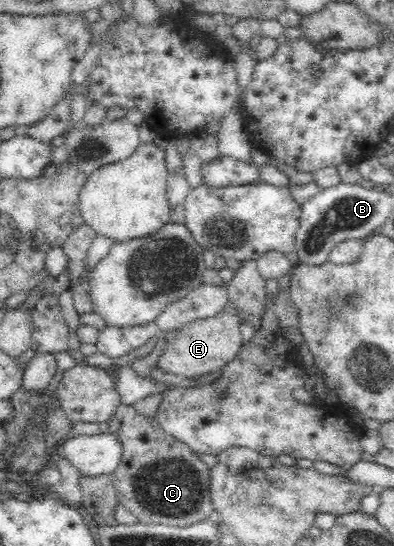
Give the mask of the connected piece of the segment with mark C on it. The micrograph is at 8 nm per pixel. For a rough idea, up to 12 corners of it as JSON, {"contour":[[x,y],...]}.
{"contour":[[134,405],[107,421],[110,473],[144,525],[214,517],[209,467]]}

